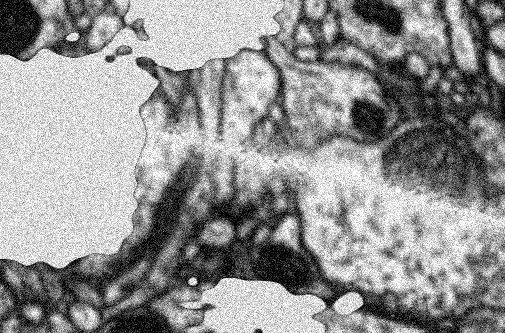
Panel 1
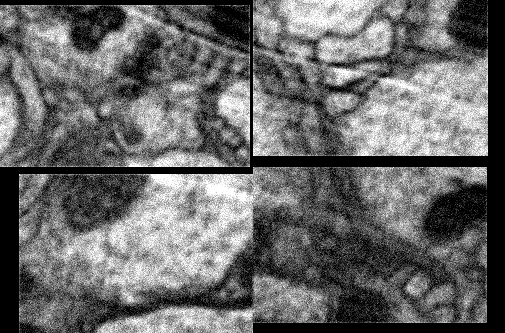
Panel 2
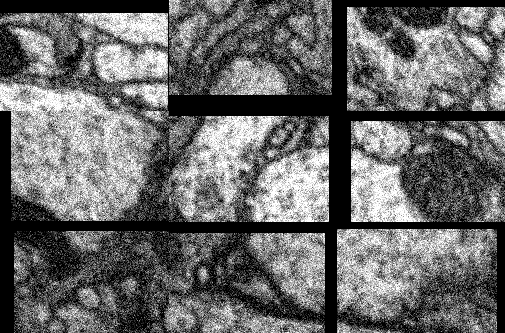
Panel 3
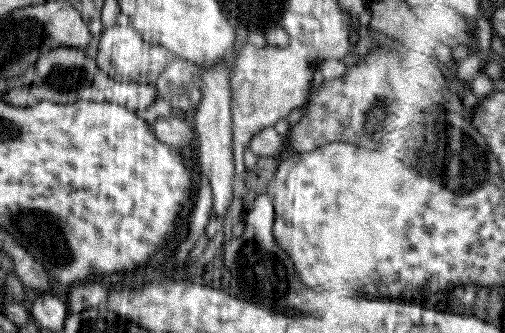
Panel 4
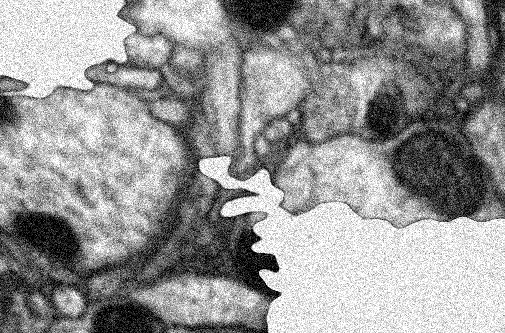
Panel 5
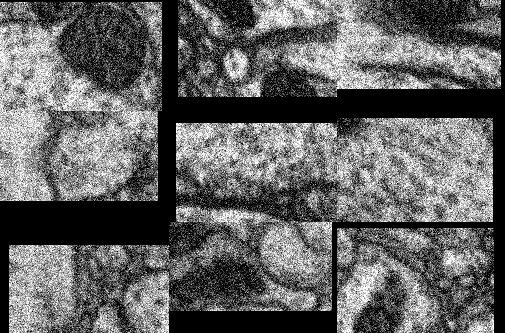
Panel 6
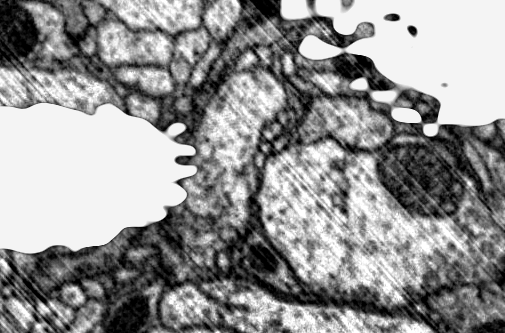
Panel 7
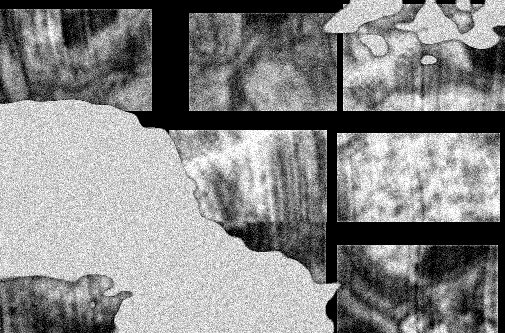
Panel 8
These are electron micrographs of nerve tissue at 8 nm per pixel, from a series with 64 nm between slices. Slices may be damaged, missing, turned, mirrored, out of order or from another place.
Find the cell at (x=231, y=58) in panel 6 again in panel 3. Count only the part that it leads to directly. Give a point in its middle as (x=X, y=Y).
(x=88, y=295)

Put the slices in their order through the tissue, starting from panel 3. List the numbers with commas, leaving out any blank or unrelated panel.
3, 7, 2, 8, 1, 5, 4, 6

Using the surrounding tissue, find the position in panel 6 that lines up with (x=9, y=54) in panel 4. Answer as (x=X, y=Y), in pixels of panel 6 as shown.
(x=172, y=249)

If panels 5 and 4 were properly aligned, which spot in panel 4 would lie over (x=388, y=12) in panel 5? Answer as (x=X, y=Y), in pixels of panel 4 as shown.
(x=380, y=25)

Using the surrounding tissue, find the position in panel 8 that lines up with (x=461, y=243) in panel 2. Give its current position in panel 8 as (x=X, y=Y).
(x=457, y=284)

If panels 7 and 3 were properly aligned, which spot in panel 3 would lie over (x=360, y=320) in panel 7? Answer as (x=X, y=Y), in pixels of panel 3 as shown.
(x=353, y=332)

